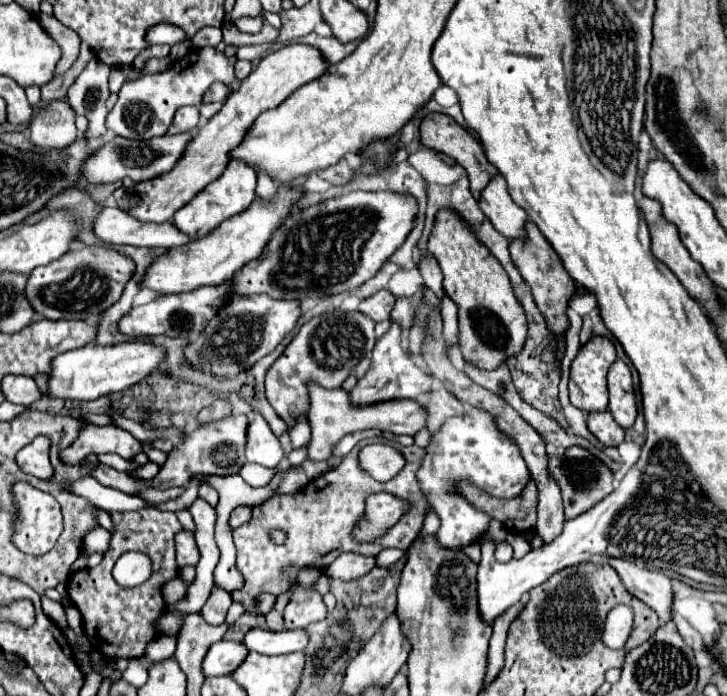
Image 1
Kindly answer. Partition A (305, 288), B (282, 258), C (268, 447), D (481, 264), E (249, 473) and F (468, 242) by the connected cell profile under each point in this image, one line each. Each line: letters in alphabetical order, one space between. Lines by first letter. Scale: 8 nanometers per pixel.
A B
C
D F
E

